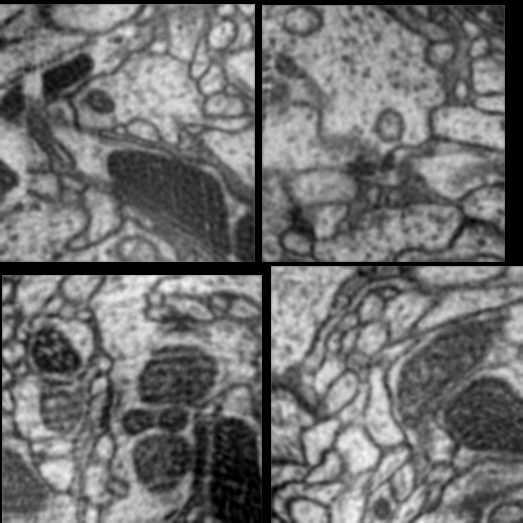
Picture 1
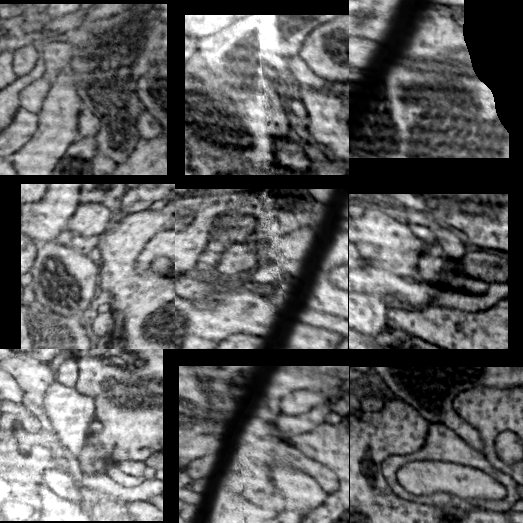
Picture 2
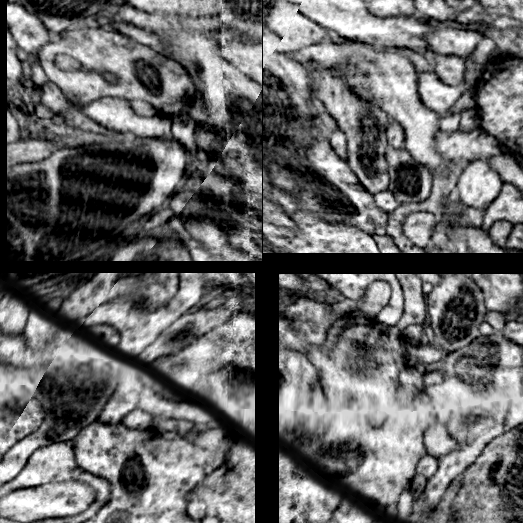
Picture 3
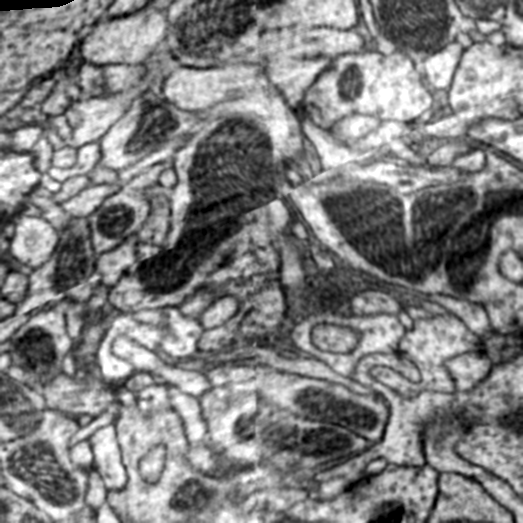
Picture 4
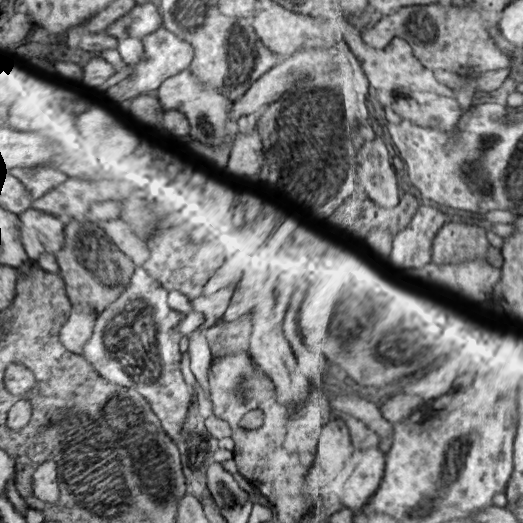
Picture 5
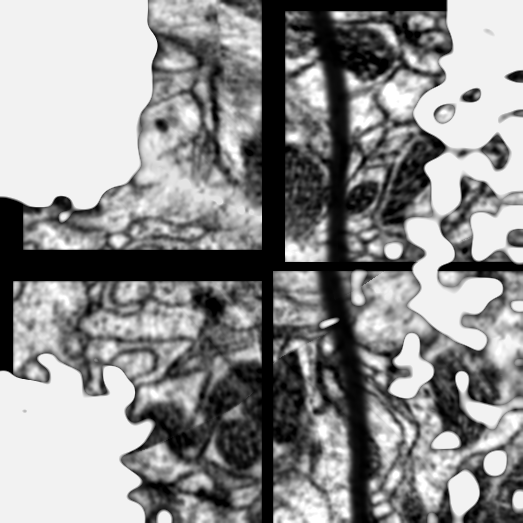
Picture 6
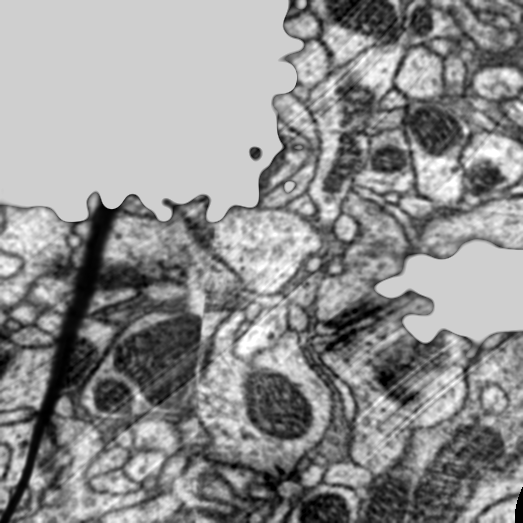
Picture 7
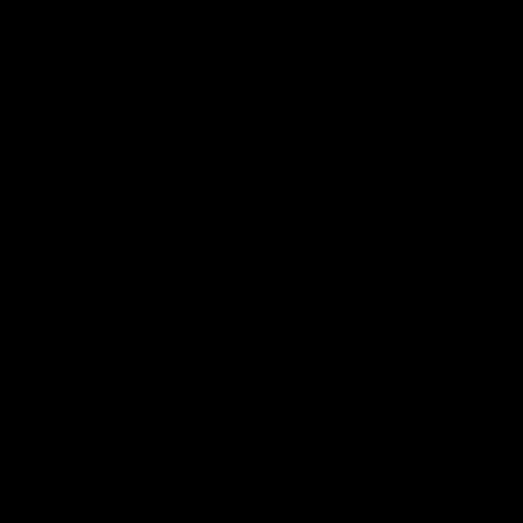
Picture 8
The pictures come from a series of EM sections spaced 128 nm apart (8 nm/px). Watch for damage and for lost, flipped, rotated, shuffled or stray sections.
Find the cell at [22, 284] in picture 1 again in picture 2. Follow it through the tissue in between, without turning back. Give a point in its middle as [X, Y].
[57, 126]

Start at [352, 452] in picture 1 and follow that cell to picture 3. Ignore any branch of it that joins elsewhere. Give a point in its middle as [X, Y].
[431, 91]

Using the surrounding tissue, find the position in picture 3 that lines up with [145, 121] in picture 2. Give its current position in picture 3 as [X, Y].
[344, 147]

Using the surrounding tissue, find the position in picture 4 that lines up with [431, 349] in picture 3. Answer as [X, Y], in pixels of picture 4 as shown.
[66, 400]

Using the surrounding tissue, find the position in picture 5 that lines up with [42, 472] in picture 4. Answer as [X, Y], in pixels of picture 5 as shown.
[131, 350]

